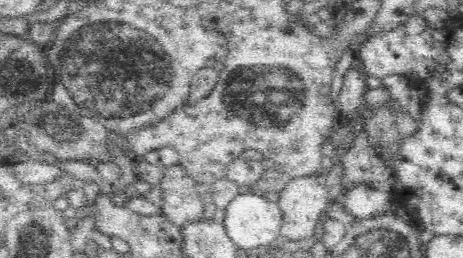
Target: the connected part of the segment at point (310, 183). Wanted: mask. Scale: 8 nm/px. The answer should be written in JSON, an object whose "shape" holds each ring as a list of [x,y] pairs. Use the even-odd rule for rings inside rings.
{"shape":[[[320,171],[311,176],[300,176],[299,178],[291,178],[284,183],[288,183],[284,187],[284,191],[280,193],[280,209],[283,213],[282,235],[288,237],[289,241],[298,241],[306,239],[314,235],[314,229],[320,223],[320,217],[325,213],[326,204],[328,202],[328,190],[324,185],[325,173]]]}

